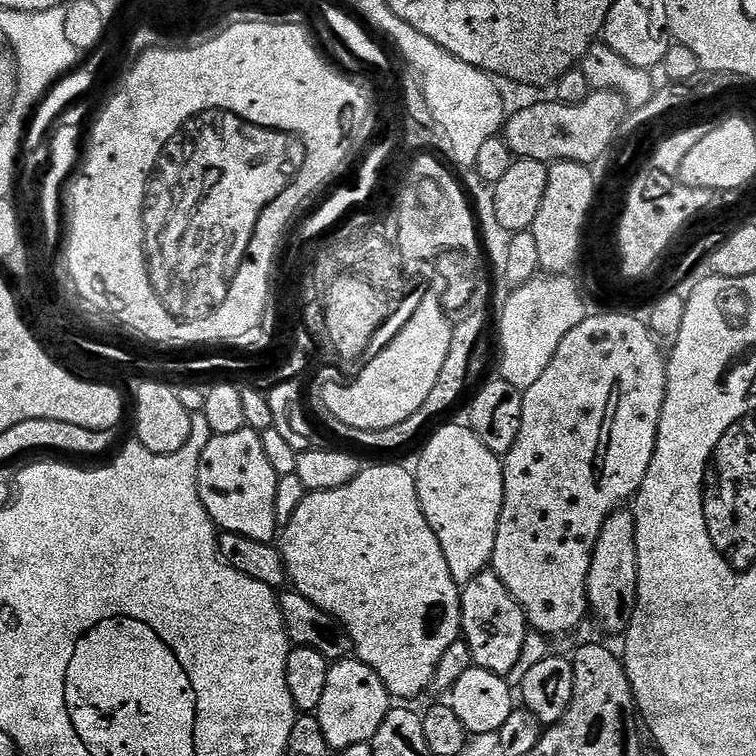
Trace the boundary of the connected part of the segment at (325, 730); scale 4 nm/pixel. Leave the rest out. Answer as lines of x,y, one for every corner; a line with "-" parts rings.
349,658
337,660
329,667
326,691
314,715
322,726
322,734
326,734
326,742
333,750
339,750
371,742
393,704
393,697
389,696
382,678
378,678
378,674
361,660

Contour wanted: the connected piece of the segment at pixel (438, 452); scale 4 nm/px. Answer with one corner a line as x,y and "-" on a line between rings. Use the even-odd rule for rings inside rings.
448,424
445,428
438,429
425,442
424,449
420,452
420,461
414,467
414,475
422,514
426,514
426,522
430,522
434,538
438,538
442,554
446,554
446,566
450,566
454,582
463,586
492,563
494,542
498,538
498,522
502,518
504,505
504,466
501,457
482,446
471,428
460,424

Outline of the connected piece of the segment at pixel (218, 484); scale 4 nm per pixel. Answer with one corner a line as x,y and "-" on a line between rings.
245,426
238,430
238,434
218,434
206,442
206,450
202,450
202,458
198,462
198,494
202,498
202,506
206,506
206,514
210,514
220,532
242,534
242,538
254,538
254,542
273,543
278,536
274,490
278,490
278,477
274,466
270,466
266,459
261,433

